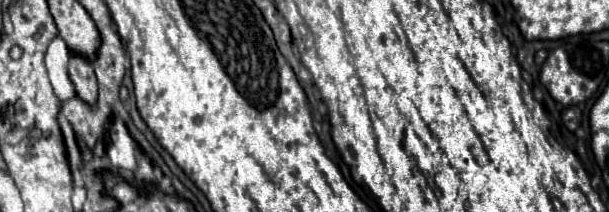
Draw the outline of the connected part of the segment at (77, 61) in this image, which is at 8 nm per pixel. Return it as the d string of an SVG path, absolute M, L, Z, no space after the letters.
M72 54L70 64L68 64L68 74L76 88L76 96L84 100L86 104L94 106L98 100L98 84L96 84L96 74L94 74L92 64L86 58Z

